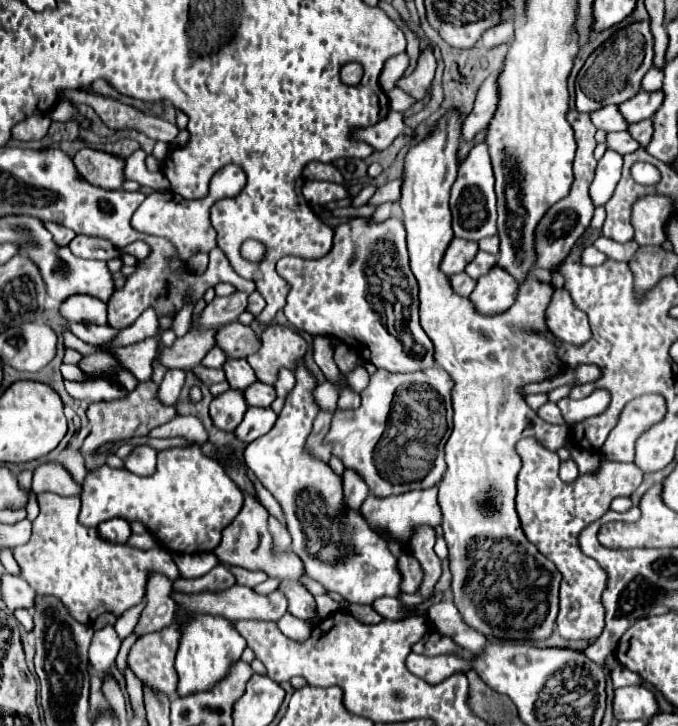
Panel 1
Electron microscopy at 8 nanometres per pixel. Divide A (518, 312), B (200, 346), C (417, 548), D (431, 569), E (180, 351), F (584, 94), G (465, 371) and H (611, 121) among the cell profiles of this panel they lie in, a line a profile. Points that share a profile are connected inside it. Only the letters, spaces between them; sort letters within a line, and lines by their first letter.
A G
B E
C D
F
H

